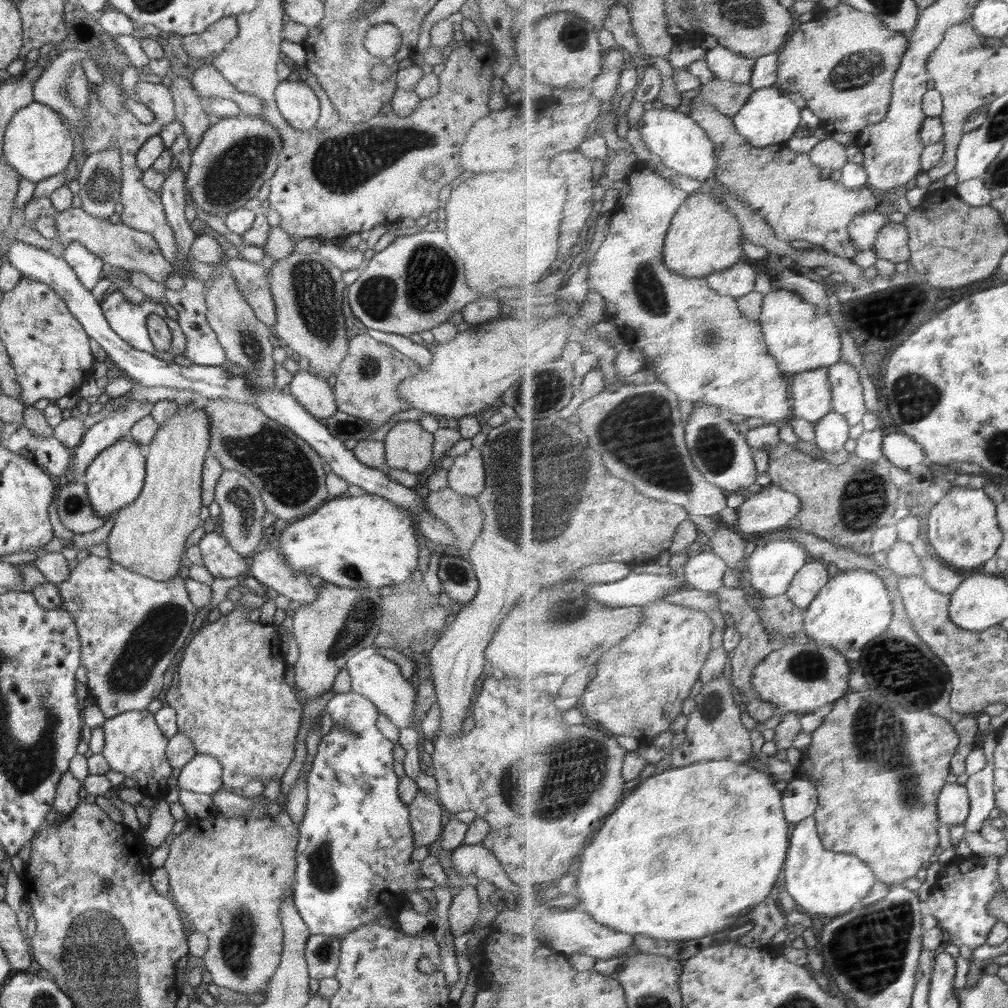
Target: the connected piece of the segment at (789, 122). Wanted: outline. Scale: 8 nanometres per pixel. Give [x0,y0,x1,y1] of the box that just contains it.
[735,85,802,148]

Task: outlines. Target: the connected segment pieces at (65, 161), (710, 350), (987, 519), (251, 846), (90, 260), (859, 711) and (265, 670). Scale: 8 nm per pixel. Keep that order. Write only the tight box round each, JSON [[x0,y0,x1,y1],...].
[[2,100,73,183],[589,169,792,424],[926,486,1004,568],[163,810,299,994],[61,241,104,291],[797,688,961,884],[164,605,303,793]]

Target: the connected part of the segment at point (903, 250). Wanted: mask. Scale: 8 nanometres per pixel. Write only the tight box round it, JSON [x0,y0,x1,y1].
[873,221,911,263]

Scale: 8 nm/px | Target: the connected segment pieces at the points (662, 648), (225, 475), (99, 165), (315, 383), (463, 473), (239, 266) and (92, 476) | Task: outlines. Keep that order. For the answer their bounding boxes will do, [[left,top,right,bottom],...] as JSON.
[[584,601,716,745],[214,470,266,560],[77,145,121,220],[290,371,338,419],[447,448,485,497],[227,257,277,328],[84,436,145,517]]

